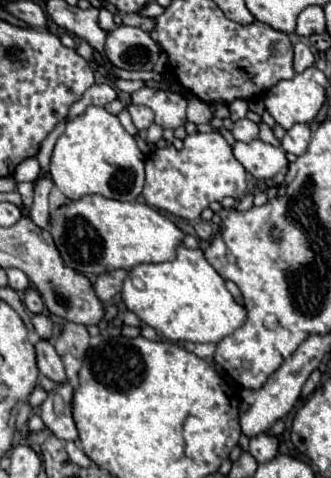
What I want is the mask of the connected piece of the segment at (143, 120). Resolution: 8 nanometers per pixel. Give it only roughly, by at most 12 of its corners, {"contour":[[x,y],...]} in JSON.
{"contour":[[141,105],[127,107],[133,125],[139,131],[149,129],[153,111]]}

